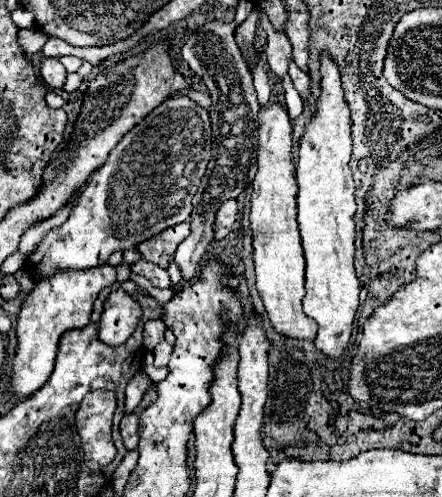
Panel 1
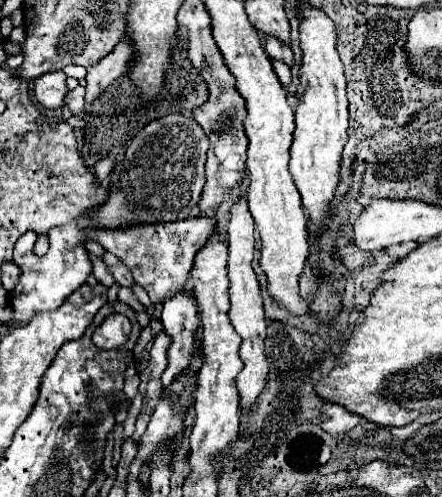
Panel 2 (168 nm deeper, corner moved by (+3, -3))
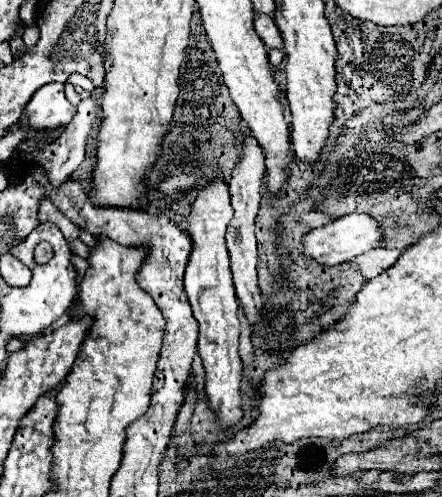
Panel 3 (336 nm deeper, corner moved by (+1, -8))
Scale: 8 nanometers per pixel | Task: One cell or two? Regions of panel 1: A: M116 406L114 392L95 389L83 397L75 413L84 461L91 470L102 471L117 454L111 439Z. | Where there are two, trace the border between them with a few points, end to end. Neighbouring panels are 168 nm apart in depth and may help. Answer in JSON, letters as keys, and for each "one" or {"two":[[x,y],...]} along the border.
{"A":"one"}

